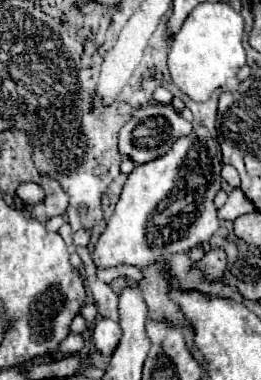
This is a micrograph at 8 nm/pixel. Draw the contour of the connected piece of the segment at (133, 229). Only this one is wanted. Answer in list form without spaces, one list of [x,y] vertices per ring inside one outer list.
[[[205,126],[195,128],[189,136],[177,138],[173,142],[171,150],[167,150],[167,154],[163,154],[163,158],[155,158],[151,162],[137,164],[123,186],[123,192],[117,200],[111,220],[107,222],[107,228],[103,230],[103,234],[99,236],[93,252],[91,252],[93,264],[99,270],[119,266],[119,264],[131,264],[131,266],[137,266],[143,270],[143,268],[151,266],[153,262],[157,262],[163,254],[187,252],[193,246],[207,242],[219,228],[217,208],[213,204],[213,198],[221,190],[221,182],[223,182],[221,164],[223,164],[221,148],[217,146],[217,140],[211,138],[211,134]]]

